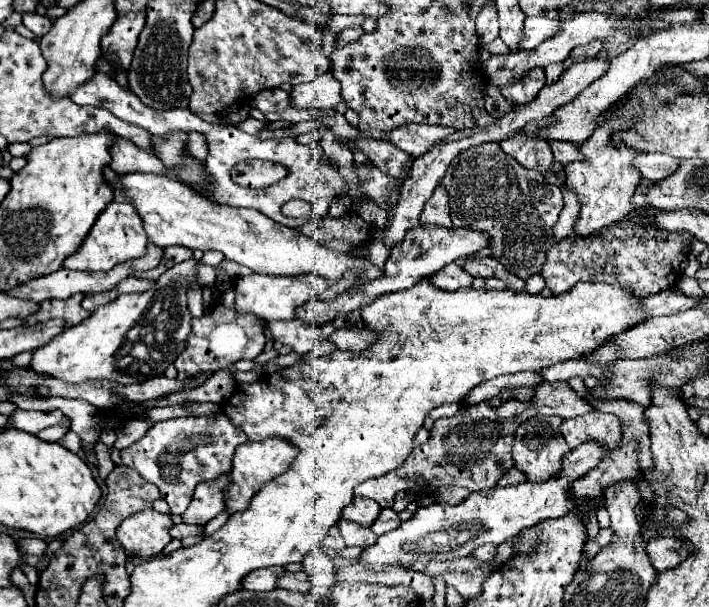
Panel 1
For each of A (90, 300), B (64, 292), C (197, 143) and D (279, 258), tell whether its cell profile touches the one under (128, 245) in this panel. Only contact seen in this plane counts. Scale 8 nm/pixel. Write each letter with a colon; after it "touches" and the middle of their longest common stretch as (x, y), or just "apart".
A: apart
B: touches (109, 269)
C: apart
D: touches (142, 222)

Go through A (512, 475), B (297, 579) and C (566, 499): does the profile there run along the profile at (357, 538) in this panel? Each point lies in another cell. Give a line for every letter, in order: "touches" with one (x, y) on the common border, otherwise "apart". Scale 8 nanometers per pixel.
A: apart
B: apart
C: touches (372, 544)

